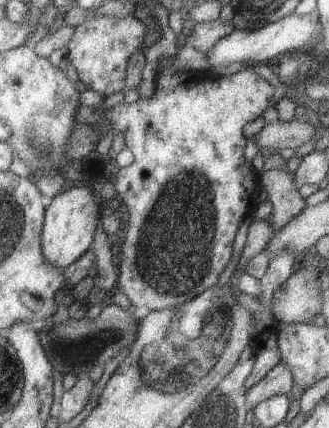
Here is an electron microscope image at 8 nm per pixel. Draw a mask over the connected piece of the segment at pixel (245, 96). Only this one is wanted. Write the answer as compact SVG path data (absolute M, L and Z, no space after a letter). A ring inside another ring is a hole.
M175 57L160 58L158 61L156 75L154 78L154 89L150 97L139 97L132 103L125 103L123 100L116 102L112 107L108 107L104 98L93 107L94 111L102 109L108 125L115 127L116 135L121 134L124 145L128 147L133 155L133 162L126 167L121 167L114 177L114 189L121 194L122 205L126 211L126 234L122 243L122 253L120 253L120 264L118 265L118 284L116 287L126 295L131 305L136 307L147 307L149 310L162 310L176 305L182 305L190 299L200 295L202 291L206 291L216 283L218 275L222 273L228 259L232 255L232 243L234 243L234 235L236 229L240 227L240 223L254 211L254 207L259 204L258 193L260 183L258 173L248 165L244 160L244 144L245 136L242 133L242 127L245 123L256 119L273 103L277 97L276 88L267 83L262 77L258 76L253 70L252 65L244 67L240 71L226 75L213 75L209 71L186 71L184 69L175 69Z

